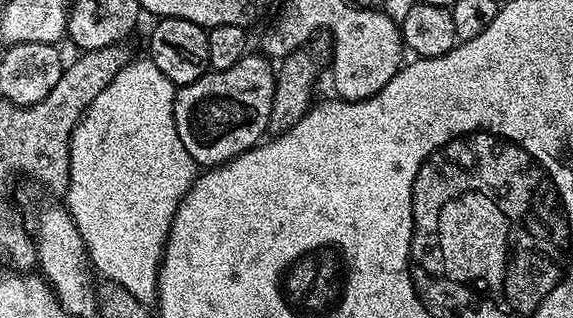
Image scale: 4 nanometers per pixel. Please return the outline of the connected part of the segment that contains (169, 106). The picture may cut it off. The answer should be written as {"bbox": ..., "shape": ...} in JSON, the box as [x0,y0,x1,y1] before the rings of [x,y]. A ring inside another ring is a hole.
{"bbox":[66,58,198,300],"shape":[[[150,58],[133,59],[118,74],[102,94],[90,102],[80,123],[72,132],[68,150],[68,190],[66,207],[78,226],[78,234],[88,253],[91,267],[105,281],[117,284],[138,300],[156,300],[156,279],[160,276],[160,258],[172,219],[183,198],[192,189],[198,175],[198,165],[182,146],[174,126],[174,102],[178,88],[154,66]]]}

